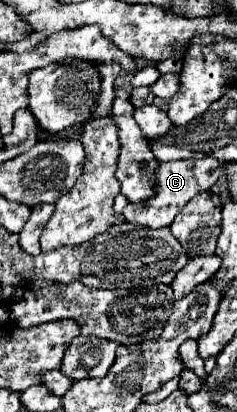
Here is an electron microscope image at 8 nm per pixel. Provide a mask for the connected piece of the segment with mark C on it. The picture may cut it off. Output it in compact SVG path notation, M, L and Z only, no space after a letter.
M205 156L201 160L179 160L179 162L163 162L163 164L159 164L159 168L155 170L155 196L149 198L147 202L125 206L123 214L125 214L127 222L141 224L141 226L147 226L147 228L171 226L175 216L183 210L183 206L193 196L209 192L215 186L215 182L221 176L219 166L221 166L221 162L217 158L211 158L211 156Z

